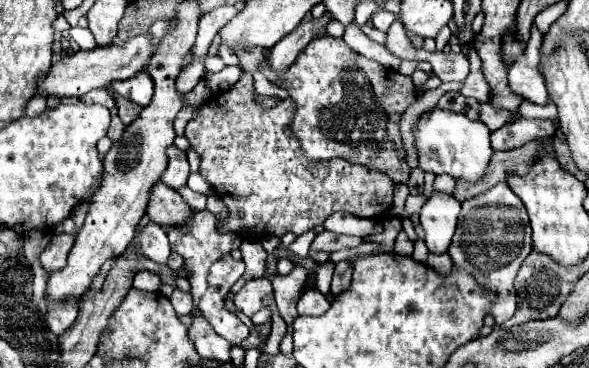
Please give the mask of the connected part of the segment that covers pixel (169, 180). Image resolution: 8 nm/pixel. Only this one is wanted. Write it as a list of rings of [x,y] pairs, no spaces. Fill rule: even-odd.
[[[174,145],[166,153],[168,153],[168,169],[162,175],[162,183],[168,185],[170,189],[180,189],[186,185],[188,175],[190,175],[186,153],[176,149]]]

